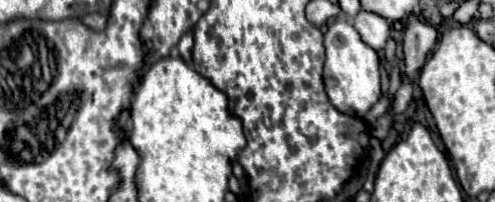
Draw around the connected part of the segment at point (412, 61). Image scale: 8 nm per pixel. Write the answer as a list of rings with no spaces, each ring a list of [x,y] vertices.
[[[416,18],[406,20],[406,30],[404,30],[404,76],[414,82],[418,78],[420,68],[426,62],[428,52],[436,46],[438,32],[430,24],[422,24]]]

